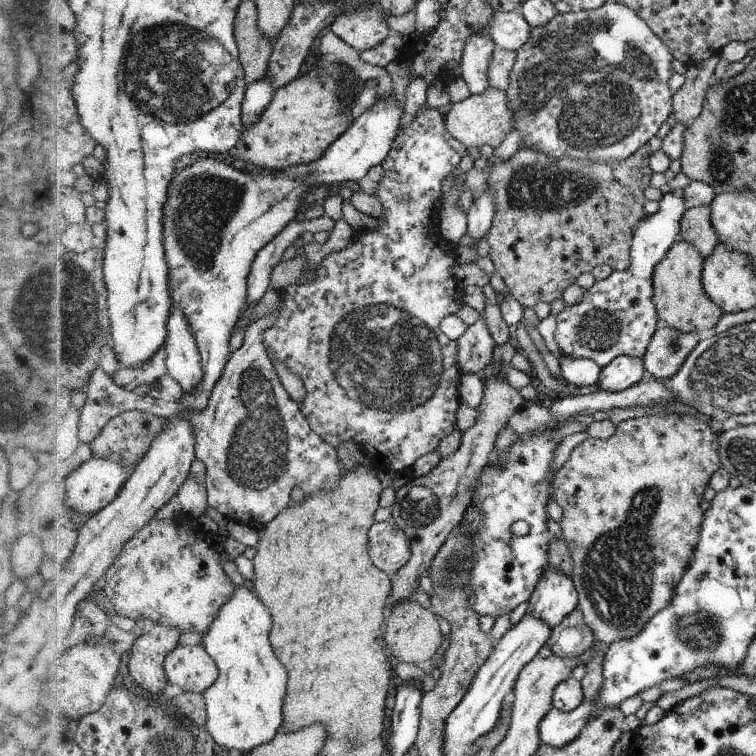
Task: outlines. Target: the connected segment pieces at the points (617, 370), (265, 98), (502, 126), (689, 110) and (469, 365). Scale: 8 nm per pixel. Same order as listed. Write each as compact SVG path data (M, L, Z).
M619 356L601 369L596 386L600 391L619 393L638 384L646 376L643 359Z
M268 76L248 86L247 97L243 104L245 128L259 122L269 104L274 100L275 94L276 87L273 79Z
M489 88L484 94L470 95L466 100L452 103L446 108L445 122L447 130L459 139L465 148L491 146L493 149L504 142L504 138L513 131L515 118L509 106L509 98L505 91Z
M719 54L708 57L706 60L689 65L683 74L684 84L672 97L675 105L674 116L681 123L686 122L688 118L696 118L701 113L707 90L710 88L709 80L719 60Z
M480 318L457 338L457 361L462 375L482 374L493 362L494 339L487 322Z

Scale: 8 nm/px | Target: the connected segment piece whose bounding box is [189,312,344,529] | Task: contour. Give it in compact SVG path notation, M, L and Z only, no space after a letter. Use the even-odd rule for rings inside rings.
M276 314L276 316L268 316L265 315L259 319L257 319L256 322L251 323L246 330L246 334L244 334L244 346L238 350L238 352L235 352L232 354L230 362L227 364L227 368L224 371L223 377L220 378L218 381L218 384L216 385L216 388L214 389L214 392L212 393L212 398L210 401L210 404L205 409L200 409L199 411L194 411L190 416L189 420L196 428L196 434L197 434L197 458L198 460L201 460L205 463L205 466L207 467L207 487L209 488L209 503L212 507L216 508L216 510L219 510L220 513L222 513L229 521L232 522L238 522L242 523L243 525L252 525L253 527L262 529L264 526L267 526L272 521L275 521L276 518L278 518L288 507L292 505L292 492L296 490L296 486L300 487L300 490L304 492L305 495L311 495L312 493L320 493L321 491L330 492L333 488L336 488L338 486L337 482L340 480L340 477L343 476L344 468L342 465L341 460L339 459L339 456L337 455L337 450L335 447L333 447L331 444L327 443L323 440L323 438L320 438L320 435L313 431L311 429L311 426L309 422L307 421L307 418L304 416L302 411L302 406L300 403L297 403L293 398L290 392L288 392L288 389L284 386L284 383L282 382L282 379L280 378L280 373L277 371L276 364L271 359L271 356L269 355L269 352L267 351L267 346L265 343L265 332L275 325L275 322L278 320L278 317L281 315Z

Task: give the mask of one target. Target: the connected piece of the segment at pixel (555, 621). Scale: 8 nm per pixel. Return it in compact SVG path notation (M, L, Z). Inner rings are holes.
M548 564L529 598L527 613L541 618L550 628L559 625L579 604L574 580Z

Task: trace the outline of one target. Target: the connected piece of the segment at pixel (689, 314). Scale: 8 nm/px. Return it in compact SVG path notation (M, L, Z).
M684 239L668 249L667 256L655 266L655 302L663 324L680 331L708 332L722 317L723 310L709 297L703 285L703 265L706 260L699 248Z

